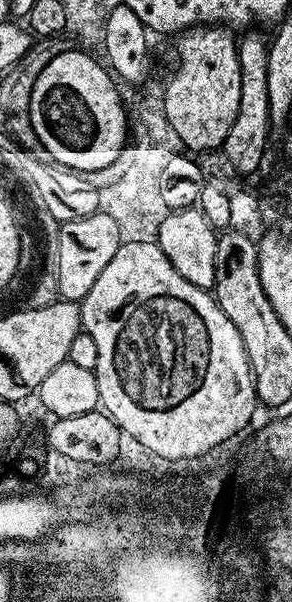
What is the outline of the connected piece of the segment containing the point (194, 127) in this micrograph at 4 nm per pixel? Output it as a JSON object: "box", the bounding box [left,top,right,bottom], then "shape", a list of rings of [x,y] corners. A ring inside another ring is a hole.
{"box":[163,25,239,153],"shape":[[[206,25],[194,27],[176,40],[178,63],[163,94],[165,116],[171,129],[175,129],[182,148],[193,153],[218,150],[227,133],[231,133],[235,113],[239,113],[238,40],[228,33],[224,26]]]}

